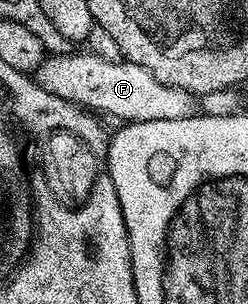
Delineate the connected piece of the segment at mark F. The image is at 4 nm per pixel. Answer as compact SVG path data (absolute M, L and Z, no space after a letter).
M91 53L48 55L34 72L34 80L46 93L54 93L93 113L105 111L119 121L178 121L197 114L197 96L186 89L167 87L146 69L127 61L102 61Z

